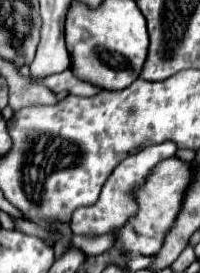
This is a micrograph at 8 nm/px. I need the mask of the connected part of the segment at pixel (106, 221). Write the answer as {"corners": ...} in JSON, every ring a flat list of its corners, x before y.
{"corners":[[163,141,163,143,157,143,157,145,149,145,149,147,141,149,141,151,137,151,135,155,129,155,127,159,123,159,113,169,109,179,105,181,99,201,95,205,91,205,91,207,81,207,81,209,77,209,73,213,73,219,71,219,73,233,75,235,87,235,87,237,99,237,99,235,121,229,137,213,137,207,139,207,137,205,137,189,141,189,147,183,149,175,153,173,153,169,163,159,173,157,177,151,179,151,179,147,173,141]]}

